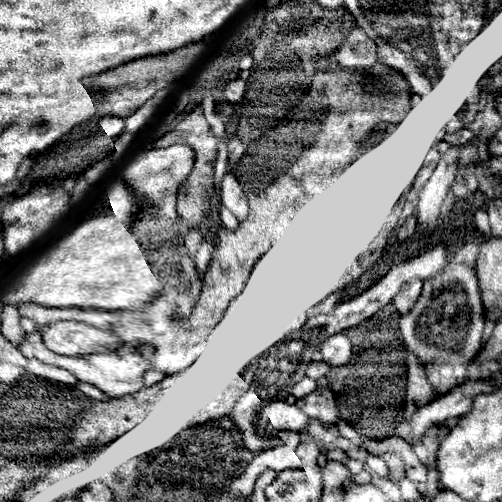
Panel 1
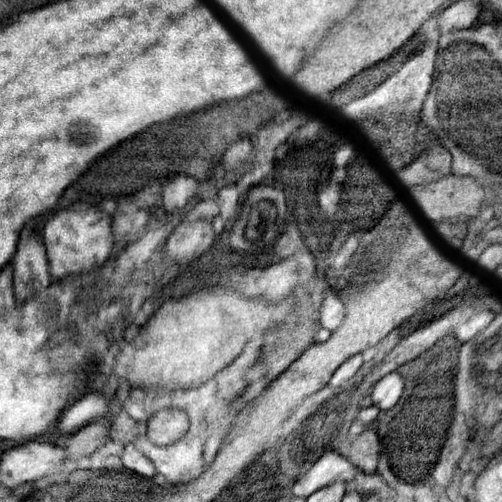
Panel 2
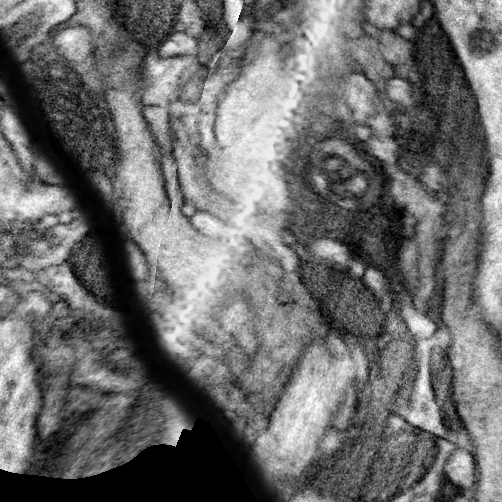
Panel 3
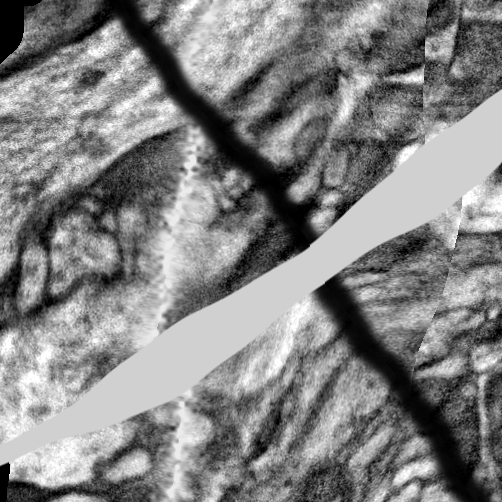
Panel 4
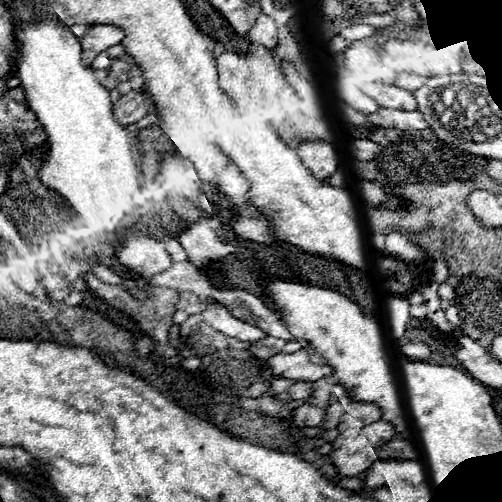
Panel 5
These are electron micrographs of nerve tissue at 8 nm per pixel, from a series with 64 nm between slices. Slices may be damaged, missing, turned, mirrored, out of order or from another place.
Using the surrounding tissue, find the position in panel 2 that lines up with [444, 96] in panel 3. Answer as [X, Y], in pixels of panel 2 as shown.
[160, 153]

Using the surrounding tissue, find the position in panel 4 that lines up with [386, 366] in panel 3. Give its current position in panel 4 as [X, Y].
[401, 124]

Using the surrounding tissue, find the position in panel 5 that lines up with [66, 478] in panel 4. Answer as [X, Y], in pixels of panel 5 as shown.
[466, 385]

